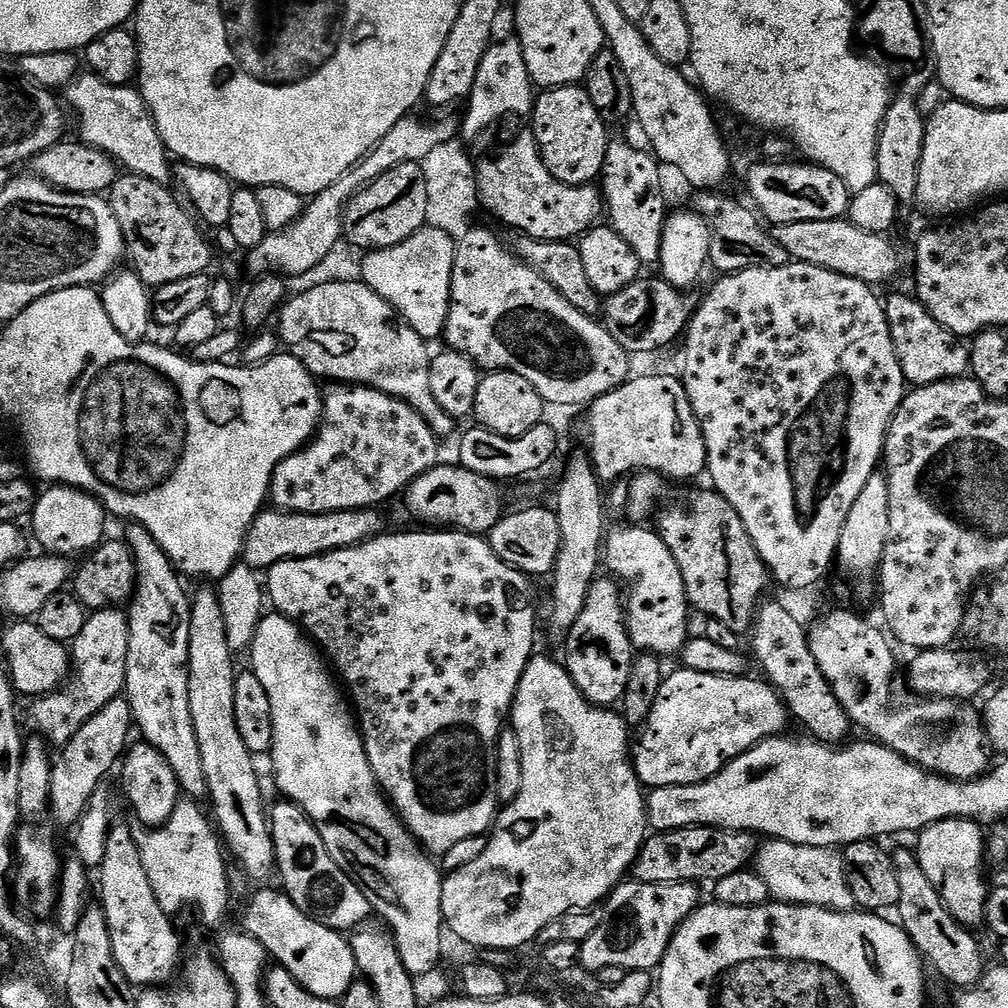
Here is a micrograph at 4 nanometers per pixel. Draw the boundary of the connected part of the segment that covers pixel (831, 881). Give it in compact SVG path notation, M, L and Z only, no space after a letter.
M765 839L756 849L754 871L766 882L768 895L781 904L805 904L830 908L833 912L851 912L857 907L844 873L844 858L837 849L798 846L785 840Z

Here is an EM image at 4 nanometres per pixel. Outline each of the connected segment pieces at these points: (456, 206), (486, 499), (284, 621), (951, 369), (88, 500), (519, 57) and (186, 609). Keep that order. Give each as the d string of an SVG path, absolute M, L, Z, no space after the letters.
M461 139L444 142L421 161L421 168L426 177L426 218L427 225L445 230L453 240L459 242L466 236L473 225L472 214L479 209L477 194L477 167L472 162Z
M441 462L435 468L431 468L426 474L422 474L403 493L402 500L408 503L408 508L420 520L425 520L428 526L447 526L452 530L463 530L473 534L487 534L498 523L500 517L505 515L504 496L500 493L501 485L491 480L489 476L483 476L477 472L466 470L455 463Z
M268 614L256 628L250 649L251 656L250 671L266 689L266 694L270 697L270 714L274 714L274 742L270 761L272 760L272 768L276 771L277 786L284 791L283 795L287 799L297 804L315 822L318 834L322 834L322 842L326 842L326 850L330 850L334 862L338 862L338 866L342 866L345 874L355 880L366 894L373 913L377 917L381 916L379 919L387 925L396 939L398 954L402 954L402 966L406 966L406 970L414 978L421 978L427 972L434 971L440 964L440 955L444 952L444 936L446 937L442 914L444 881L441 869L437 861L436 864L432 861L435 859L425 851L420 841L409 832L404 821L397 816L396 809L386 799L368 761L357 717L345 693L336 689L337 681L321 649L290 618Z
M915 295L892 296L889 300L885 299L883 305L890 326L890 338L898 354L898 366L902 366L902 374L909 385L921 388L969 375L969 345L943 328L938 318L934 318L934 314L930 314L930 310L926 310L924 303L917 300Z
M48 486L37 495L36 505L30 517L31 535L41 544L45 553L65 558L79 557L96 548L106 536L104 533L106 513L100 501L81 488Z
M497 39L486 50L486 58L482 58L482 66L478 66L478 78L474 78L474 90L466 101L464 124L462 120L462 136L465 141L476 140L487 128L495 126L499 120L507 116L531 117L534 103L534 85L526 70L526 58L522 54L519 40Z
M135 522L129 523L127 528L126 542L132 547L136 563L136 590L126 612L130 634L126 699L132 706L135 727L144 735L141 736L143 743L154 746L154 750L170 762L181 793L188 798L204 798L209 795L207 776L203 770L202 750L198 750L198 734L194 734L194 718L190 718L190 592L184 589L185 581L172 559L147 529Z

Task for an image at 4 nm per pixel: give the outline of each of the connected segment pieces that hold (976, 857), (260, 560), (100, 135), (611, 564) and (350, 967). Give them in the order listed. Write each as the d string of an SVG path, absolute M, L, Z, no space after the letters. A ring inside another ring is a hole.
M943 820L932 824L919 833L920 848L915 849L916 857L920 860L922 870L926 870L926 878L934 882L934 890L940 892L940 897L946 902L950 914L954 914L956 921L969 930L979 929L984 923L984 911L988 901L990 884L984 881L986 869L986 832L974 820Z
M379 507L322 514L268 511L261 511L256 521L250 526L247 538L244 539L243 563L257 570L273 568L283 560L301 560L320 556L324 552L353 548L355 544L363 544L364 541L372 540L385 531L384 516L380 513Z
M81 74L66 89L66 104L71 115L80 123L79 139L91 148L100 148L118 161L121 169L133 176L145 176L168 186L174 180L170 153L158 134L148 103L135 87L111 84L91 74ZM73 112L73 113L72 113Z
M623 522L616 529L609 531L606 543L602 548L602 556L606 561L606 568L617 581L629 584L632 589L626 592L626 619L628 633L632 639L633 649L637 653L655 654L661 658L675 657L684 649L689 640L688 620L690 605L686 592L686 582L682 580L682 570L678 570L678 562L674 562L674 554L670 554L670 546L662 542L659 531L652 532L640 522Z
M264 888L261 892L254 892L251 893L252 901L244 908L243 931L258 938L269 957L303 988L310 990L310 994L337 1002L343 1000L346 990L350 990L358 976L351 943L333 928L322 926L322 922L298 910L283 891Z

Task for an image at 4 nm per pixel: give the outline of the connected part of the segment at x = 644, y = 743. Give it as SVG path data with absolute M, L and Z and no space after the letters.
M683 666L677 672L669 671L662 690L658 690L658 702L650 710L648 723L643 725L640 741L634 744L636 777L645 789L662 786L690 786L708 780L718 774L734 758L750 750L758 742L781 735L790 724L790 713L779 692L763 678L751 680L751 675L719 676L698 674Z

